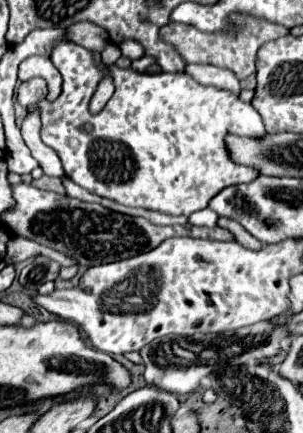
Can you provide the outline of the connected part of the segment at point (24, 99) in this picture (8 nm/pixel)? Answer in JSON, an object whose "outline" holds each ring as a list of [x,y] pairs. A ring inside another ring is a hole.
{"outline":[[[30,79],[18,87],[16,99],[22,107],[30,107],[30,105],[42,101],[46,97],[46,93],[48,93],[48,87],[46,87],[44,79]]]}

